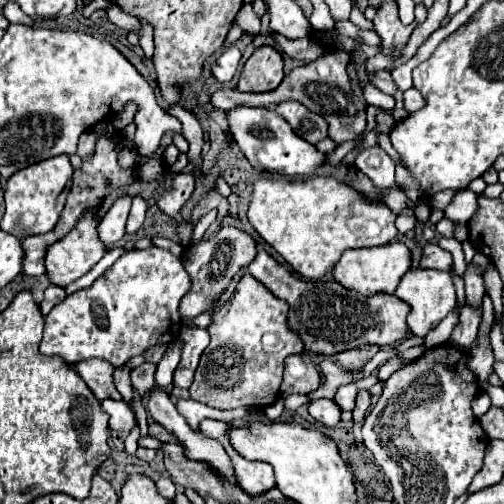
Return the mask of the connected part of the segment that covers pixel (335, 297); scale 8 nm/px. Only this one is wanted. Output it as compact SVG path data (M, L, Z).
M260 252L254 258L254 262L248 266L248 272L256 280L260 280L276 298L282 298L290 304L288 328L302 338L306 352L320 356L334 356L344 350L358 348L362 344L394 346L396 342L406 338L408 330L406 316L410 312L410 306L396 296L390 294L362 296L356 290L344 288L334 280L312 282L296 278L266 252Z

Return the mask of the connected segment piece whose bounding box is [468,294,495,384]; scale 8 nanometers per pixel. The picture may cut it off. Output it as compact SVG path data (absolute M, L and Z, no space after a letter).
M488 294L482 298L482 322L479 327L477 346L468 353L468 367L476 374L479 382L488 384L488 377L494 372L495 362L490 343L490 330L494 322L494 308Z

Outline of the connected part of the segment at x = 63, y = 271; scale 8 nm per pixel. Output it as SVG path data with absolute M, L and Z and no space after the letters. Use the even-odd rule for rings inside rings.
M86 210L82 214L82 220L78 220L78 224L74 226L72 232L68 232L62 240L58 240L56 244L52 244L46 252L46 272L52 280L52 284L56 286L68 286L74 280L78 280L80 276L88 274L96 262L100 262L100 258L106 254L106 244L100 240L98 236L98 210Z

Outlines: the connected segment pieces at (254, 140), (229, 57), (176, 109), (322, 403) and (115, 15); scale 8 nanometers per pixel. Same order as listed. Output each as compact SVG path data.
M236 108L234 112L228 114L228 124L230 124L230 134L238 142L240 150L248 158L248 162L256 168L258 166L264 172L270 174L282 174L290 178L306 178L312 176L324 162L326 154L322 154L314 144L302 140L300 136L294 134L290 124L282 120L272 110L266 108Z
M234 46L226 48L226 50L222 52L222 56L212 64L212 74L214 74L214 78L216 78L218 82L222 82L222 84L228 84L228 82L234 78L234 74L236 74L240 56L242 56L242 54L240 54L238 48L234 48Z
M176 104L176 106L170 106L168 112L170 112L172 116L176 116L176 118L182 122L182 126L184 126L184 136L186 136L186 140L190 142L188 158L190 158L194 164L200 164L200 152L202 152L202 146L204 146L204 130L202 130L202 126L198 124L196 116L194 116L192 112L184 110L184 108L178 106L178 104Z
M314 400L310 404L310 414L314 420L318 420L324 426L336 426L340 422L340 414L342 410L338 408L338 404L334 400Z
M112 4L107 9L107 14L109 20L119 28L122 28L127 32L134 31L139 35L140 23L136 17L125 13L115 4Z

